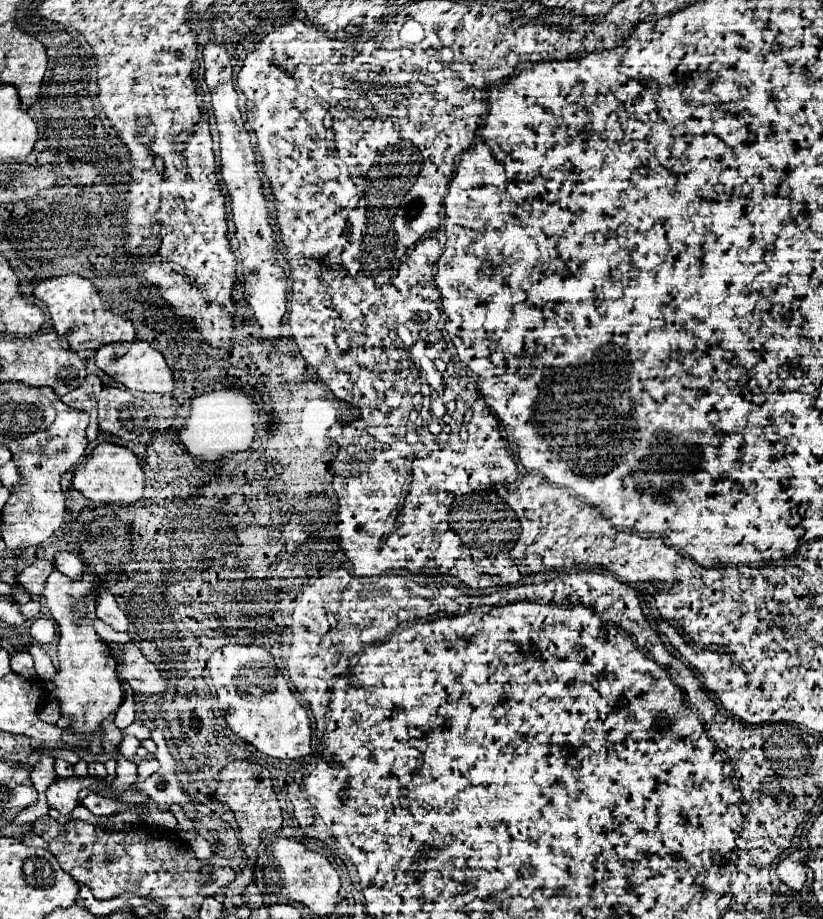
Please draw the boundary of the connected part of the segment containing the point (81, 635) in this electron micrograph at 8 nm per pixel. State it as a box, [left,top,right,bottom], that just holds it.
[42,569,123,732]

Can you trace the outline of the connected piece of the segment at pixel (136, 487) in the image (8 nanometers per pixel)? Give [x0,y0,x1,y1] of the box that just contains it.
[73,442,145,504]

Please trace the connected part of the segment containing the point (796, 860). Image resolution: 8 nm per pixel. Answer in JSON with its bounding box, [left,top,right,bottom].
[775,852,805,890]

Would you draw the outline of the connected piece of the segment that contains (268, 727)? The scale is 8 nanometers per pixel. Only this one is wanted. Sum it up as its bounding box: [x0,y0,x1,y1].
[207,644,311,758]

